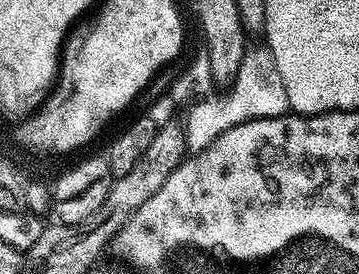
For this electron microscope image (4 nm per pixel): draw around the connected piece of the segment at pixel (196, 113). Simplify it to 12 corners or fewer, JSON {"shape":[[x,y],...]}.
{"shape":[[248,51],[211,104],[186,109],[187,147],[288,111],[270,55]]}

